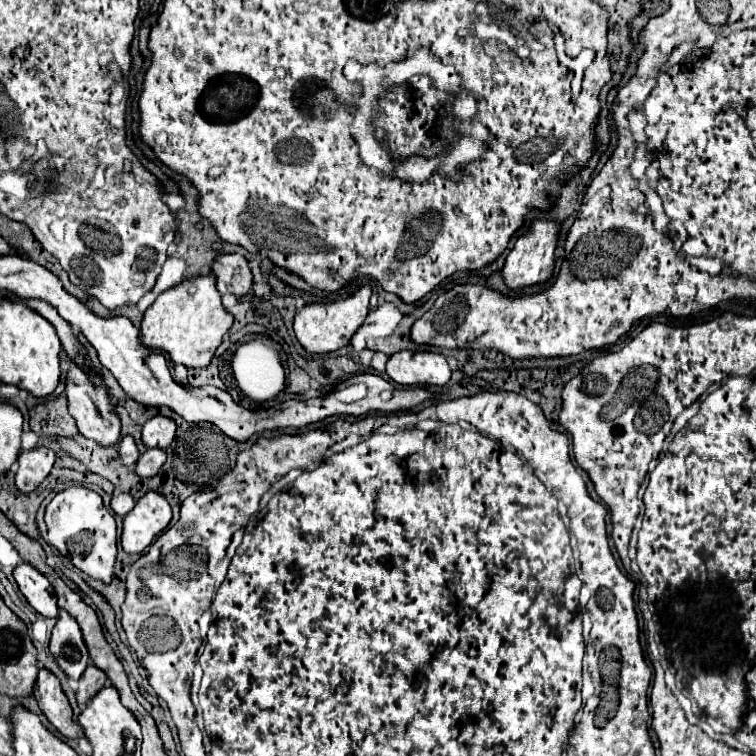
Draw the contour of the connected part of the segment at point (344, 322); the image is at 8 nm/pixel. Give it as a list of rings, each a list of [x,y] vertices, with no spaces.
[[[363,286],[355,294],[347,296],[345,300],[335,300],[329,304],[321,304],[321,302],[305,304],[295,314],[295,324],[293,324],[295,336],[305,346],[305,350],[319,352],[319,354],[335,352],[335,350],[347,346],[369,312],[369,298],[371,298],[371,286]]]

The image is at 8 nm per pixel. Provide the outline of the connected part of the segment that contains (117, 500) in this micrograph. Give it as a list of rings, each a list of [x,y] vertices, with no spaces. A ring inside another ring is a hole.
[[[115,494],[111,498],[111,510],[119,516],[125,516],[133,506],[135,506],[135,502],[133,502],[131,494]]]

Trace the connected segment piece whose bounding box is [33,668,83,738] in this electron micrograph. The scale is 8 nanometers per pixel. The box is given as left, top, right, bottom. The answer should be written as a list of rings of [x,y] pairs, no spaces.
[[[39,668],[37,682],[33,686],[33,694],[39,702],[41,712],[45,718],[67,738],[81,738],[83,730],[77,722],[73,722],[73,710],[69,706],[69,700],[57,680],[55,674],[51,674],[47,668]]]

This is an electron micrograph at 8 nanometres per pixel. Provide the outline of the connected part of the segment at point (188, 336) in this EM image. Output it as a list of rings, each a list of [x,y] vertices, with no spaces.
[[[215,274],[185,278],[181,284],[165,290],[147,308],[141,322],[141,342],[151,350],[161,350],[169,354],[173,364],[183,364],[187,368],[209,366],[217,346],[229,334],[233,326],[233,316],[223,308],[221,294],[215,286]]]

